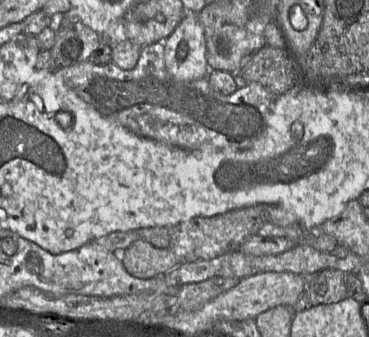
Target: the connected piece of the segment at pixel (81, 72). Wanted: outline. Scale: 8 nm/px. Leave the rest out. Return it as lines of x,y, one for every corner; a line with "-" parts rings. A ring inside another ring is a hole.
163,42
142,47
136,66
130,70
123,70
113,63
86,61
68,67
56,66
55,73
102,116
138,136
184,149
212,144
230,150
251,147
265,129
265,120
276,96
255,82
223,95
210,87
207,77
177,80
166,69

